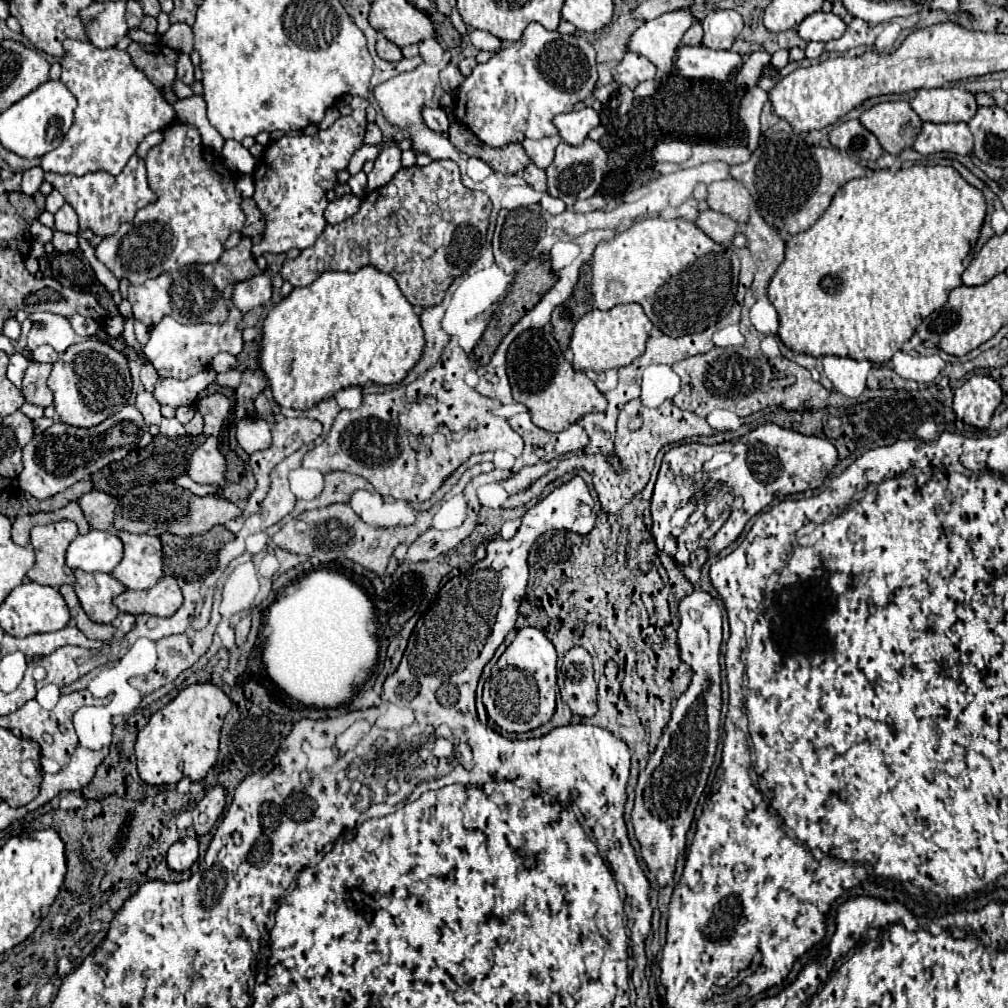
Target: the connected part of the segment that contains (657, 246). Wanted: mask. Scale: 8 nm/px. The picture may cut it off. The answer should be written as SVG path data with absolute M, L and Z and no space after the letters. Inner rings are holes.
M645 219L597 245L591 275L597 309L639 303L661 333L681 337L705 331L729 313L739 283L739 257L731 247L709 239L691 221Z

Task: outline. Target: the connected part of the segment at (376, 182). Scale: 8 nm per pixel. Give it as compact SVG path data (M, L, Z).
M387 137L381 145L381 153L375 159L375 167L369 173L369 181L367 181L367 191L373 191L385 183L389 183L389 179L393 179L393 175L401 169L401 149L397 147L397 141Z

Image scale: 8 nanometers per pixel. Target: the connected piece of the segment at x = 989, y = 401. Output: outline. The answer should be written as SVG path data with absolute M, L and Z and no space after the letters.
M973 375L965 381L953 399L957 419L973 427L989 427L989 421L1003 399L999 383L989 375Z

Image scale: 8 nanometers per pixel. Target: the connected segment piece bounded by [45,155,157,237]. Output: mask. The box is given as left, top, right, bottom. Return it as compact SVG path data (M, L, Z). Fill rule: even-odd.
M133 155L133 159L129 159L127 167L117 177L109 175L107 171L95 171L95 173L87 173L83 177L45 173L45 181L49 181L65 197L65 201L75 209L79 227L81 229L89 227L95 235L101 235L101 237L113 235L123 223L131 221L139 209L143 209L145 205L149 205L157 199L157 195L151 191L151 187L147 183L145 161L135 155Z

